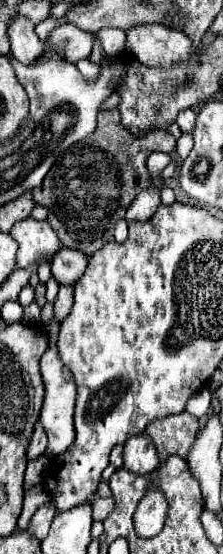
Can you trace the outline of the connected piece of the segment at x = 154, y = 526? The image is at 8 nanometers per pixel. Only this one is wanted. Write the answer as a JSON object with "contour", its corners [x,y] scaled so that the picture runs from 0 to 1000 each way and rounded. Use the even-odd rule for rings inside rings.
{"contour":[[[704,868],[673,872],[668,884],[614,912],[596,931],[605,962],[623,969],[695,969],[740,944],[758,912],[740,894],[709,881]]]}

